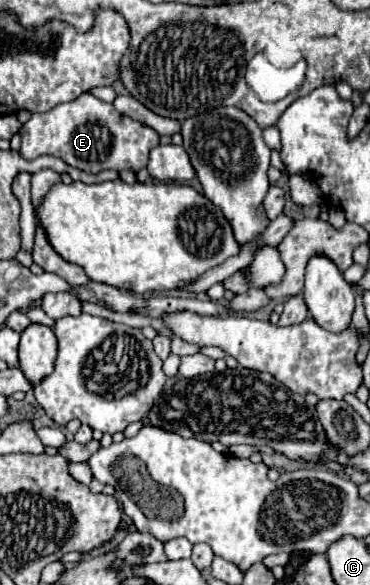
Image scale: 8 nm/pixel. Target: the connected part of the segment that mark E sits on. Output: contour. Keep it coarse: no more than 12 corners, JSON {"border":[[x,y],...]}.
{"border":[[91,92],[19,130],[25,160],[147,166],[159,134]]}

